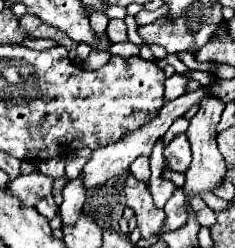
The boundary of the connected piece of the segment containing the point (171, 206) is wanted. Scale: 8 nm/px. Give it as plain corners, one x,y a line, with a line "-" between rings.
177,187
175,193
171,195
171,199
167,201
165,213
167,213
165,231
179,229
179,227
185,223
185,197
183,197
183,191
181,191
179,187

